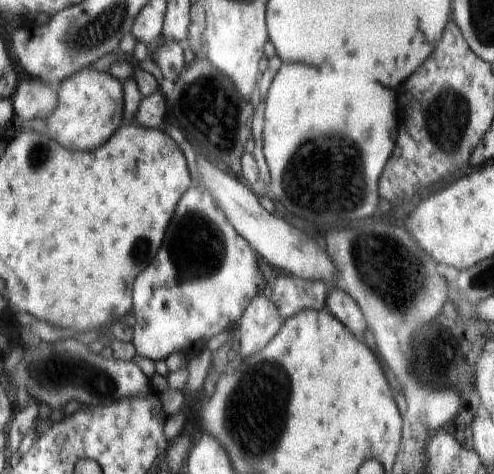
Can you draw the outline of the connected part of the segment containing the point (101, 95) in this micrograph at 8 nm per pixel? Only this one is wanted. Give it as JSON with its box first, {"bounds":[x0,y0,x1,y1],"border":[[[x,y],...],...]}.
{"bounds":[45,68,126,150],"border":[[[84,68],[83,72],[76,72],[75,76],[62,80],[56,87],[56,96],[56,110],[45,119],[46,134],[56,144],[64,144],[64,148],[94,150],[125,123],[126,94],[123,84],[108,73]]]}

